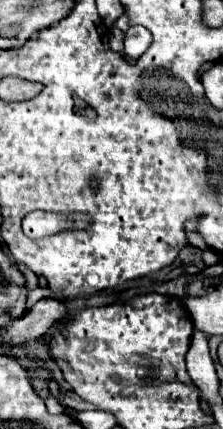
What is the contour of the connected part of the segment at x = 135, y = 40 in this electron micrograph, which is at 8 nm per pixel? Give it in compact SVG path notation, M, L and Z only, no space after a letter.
M130 26L124 38L124 54L128 54L128 58L138 58L142 56L142 52L148 48L148 44L152 42L152 34L144 28L144 26Z

